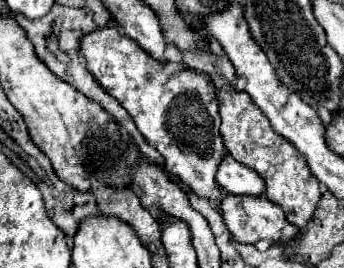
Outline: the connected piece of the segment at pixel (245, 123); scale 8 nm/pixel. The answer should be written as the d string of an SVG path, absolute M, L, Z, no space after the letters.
M227 84L217 92L217 98L221 114L221 136L227 152L237 162L253 168L265 180L265 196L283 208L291 224L295 224L297 228L307 226L321 198L319 182L307 168L307 160L299 156L297 148L289 140L283 140L283 136L279 136L271 128L267 116L263 116L263 112L259 112L259 108L251 104L251 96L247 96L247 92L237 92Z

